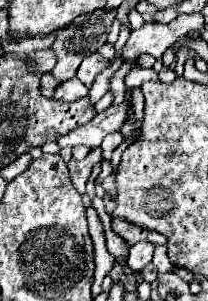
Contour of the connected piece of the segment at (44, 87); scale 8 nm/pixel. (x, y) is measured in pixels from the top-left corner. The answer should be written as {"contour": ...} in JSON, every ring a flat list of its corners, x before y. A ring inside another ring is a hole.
{"contour":[[44,73,40,79,40,91,46,95,46,97,52,97,54,95,54,89,60,85,58,79,54,79,52,73]]}

